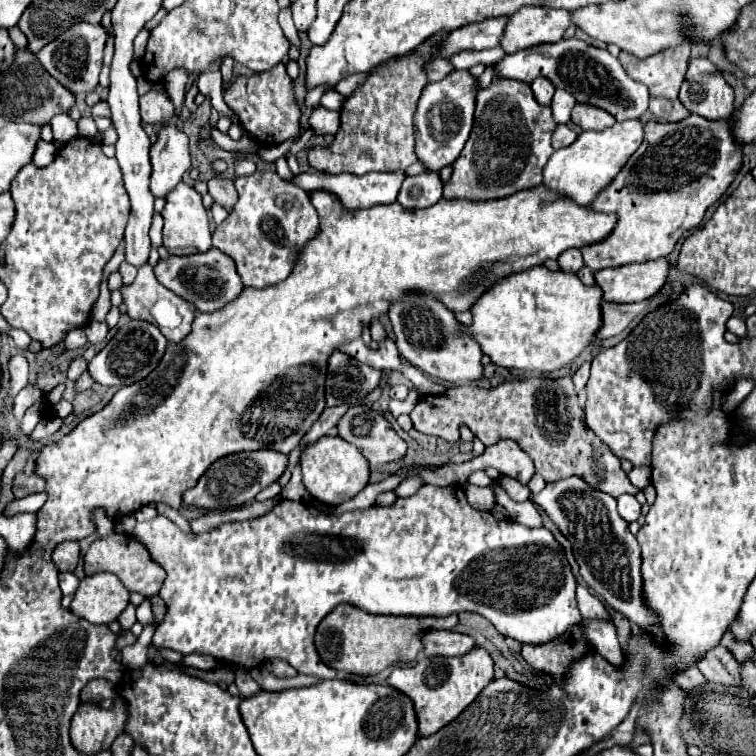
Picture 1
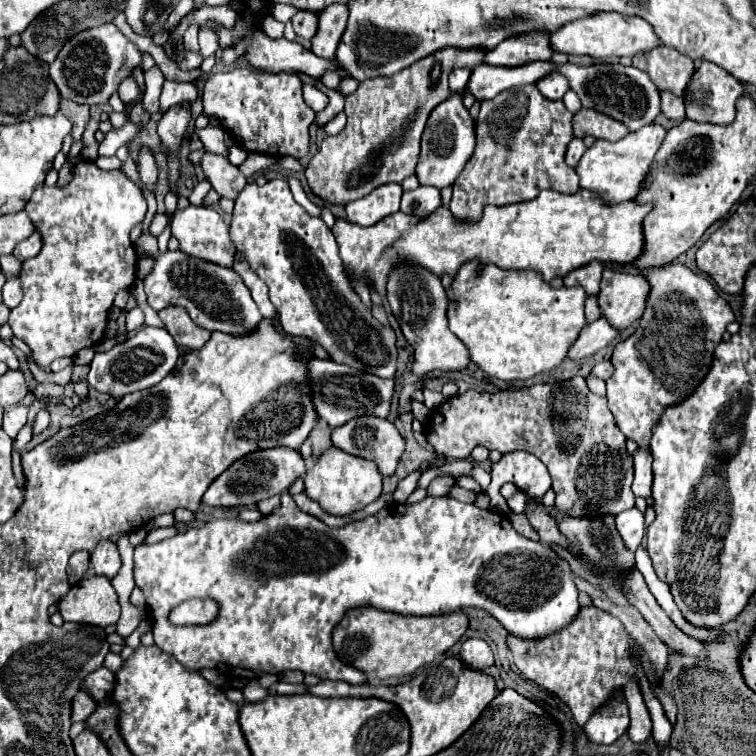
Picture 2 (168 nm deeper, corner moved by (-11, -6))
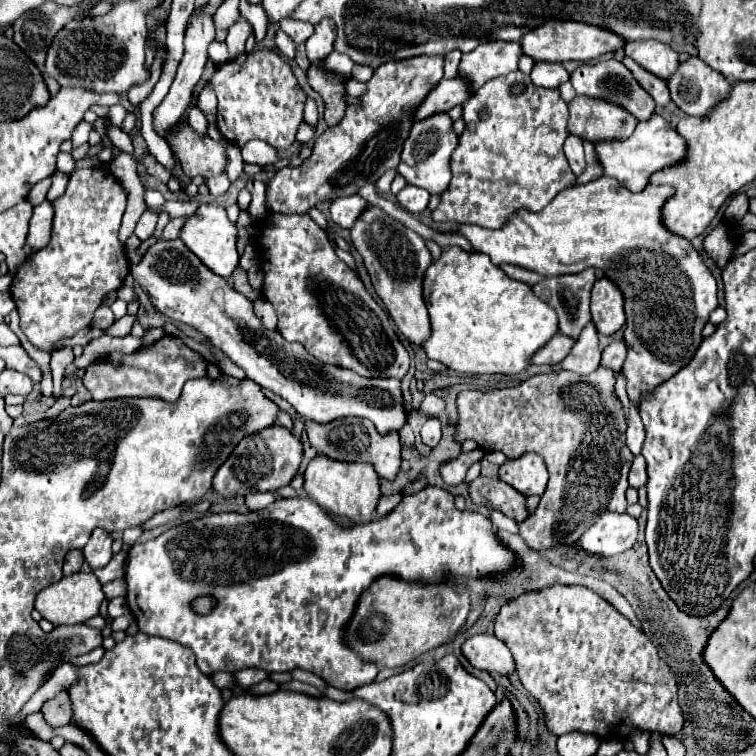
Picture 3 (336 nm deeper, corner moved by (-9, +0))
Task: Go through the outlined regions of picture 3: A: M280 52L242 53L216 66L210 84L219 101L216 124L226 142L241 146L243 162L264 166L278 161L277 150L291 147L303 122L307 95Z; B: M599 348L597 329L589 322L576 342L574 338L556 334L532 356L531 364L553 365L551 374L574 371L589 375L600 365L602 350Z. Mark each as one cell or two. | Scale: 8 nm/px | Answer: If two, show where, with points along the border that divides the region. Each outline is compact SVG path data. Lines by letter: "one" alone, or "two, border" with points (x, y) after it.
A: two, border (241, 147), (249, 140), (256, 138), (267, 142), (276, 150)
B: two, border (576, 342), (564, 358), (553, 365)

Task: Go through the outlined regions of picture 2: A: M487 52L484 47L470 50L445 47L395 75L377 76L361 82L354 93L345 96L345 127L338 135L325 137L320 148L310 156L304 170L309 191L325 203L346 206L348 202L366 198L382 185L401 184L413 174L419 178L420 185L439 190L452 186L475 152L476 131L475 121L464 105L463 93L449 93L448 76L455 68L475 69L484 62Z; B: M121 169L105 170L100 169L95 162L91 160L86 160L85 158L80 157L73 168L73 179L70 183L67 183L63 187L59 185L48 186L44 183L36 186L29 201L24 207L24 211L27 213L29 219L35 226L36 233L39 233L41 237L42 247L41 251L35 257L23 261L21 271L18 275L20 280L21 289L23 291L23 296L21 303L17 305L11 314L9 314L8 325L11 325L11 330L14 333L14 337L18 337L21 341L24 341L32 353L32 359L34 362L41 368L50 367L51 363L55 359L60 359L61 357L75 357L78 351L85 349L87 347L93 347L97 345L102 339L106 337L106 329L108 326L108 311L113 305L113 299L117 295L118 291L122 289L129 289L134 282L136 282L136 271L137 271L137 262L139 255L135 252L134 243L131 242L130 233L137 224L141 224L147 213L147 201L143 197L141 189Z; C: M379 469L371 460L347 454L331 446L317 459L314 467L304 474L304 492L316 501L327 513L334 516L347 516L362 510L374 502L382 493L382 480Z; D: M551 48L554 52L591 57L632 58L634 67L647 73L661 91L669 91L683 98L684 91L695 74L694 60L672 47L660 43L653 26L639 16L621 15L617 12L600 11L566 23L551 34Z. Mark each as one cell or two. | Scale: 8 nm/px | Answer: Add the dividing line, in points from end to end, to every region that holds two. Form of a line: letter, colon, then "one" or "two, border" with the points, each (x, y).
A: two, border (449, 93), (427, 117), (421, 133), (420, 149), (415, 167), (416, 173)
B: one
C: one
D: two, border (661, 44), (646, 52), (631, 57)

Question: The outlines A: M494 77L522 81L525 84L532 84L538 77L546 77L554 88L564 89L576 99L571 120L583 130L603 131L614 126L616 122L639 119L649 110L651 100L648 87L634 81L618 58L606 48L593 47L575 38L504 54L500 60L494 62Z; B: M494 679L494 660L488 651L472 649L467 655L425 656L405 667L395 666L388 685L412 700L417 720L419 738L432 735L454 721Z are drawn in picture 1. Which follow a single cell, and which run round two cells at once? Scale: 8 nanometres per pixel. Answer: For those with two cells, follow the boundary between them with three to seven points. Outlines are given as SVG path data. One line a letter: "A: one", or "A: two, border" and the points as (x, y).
A: two, border (577, 103), (580, 102), (602, 108), (609, 112), (617, 121)
B: one

